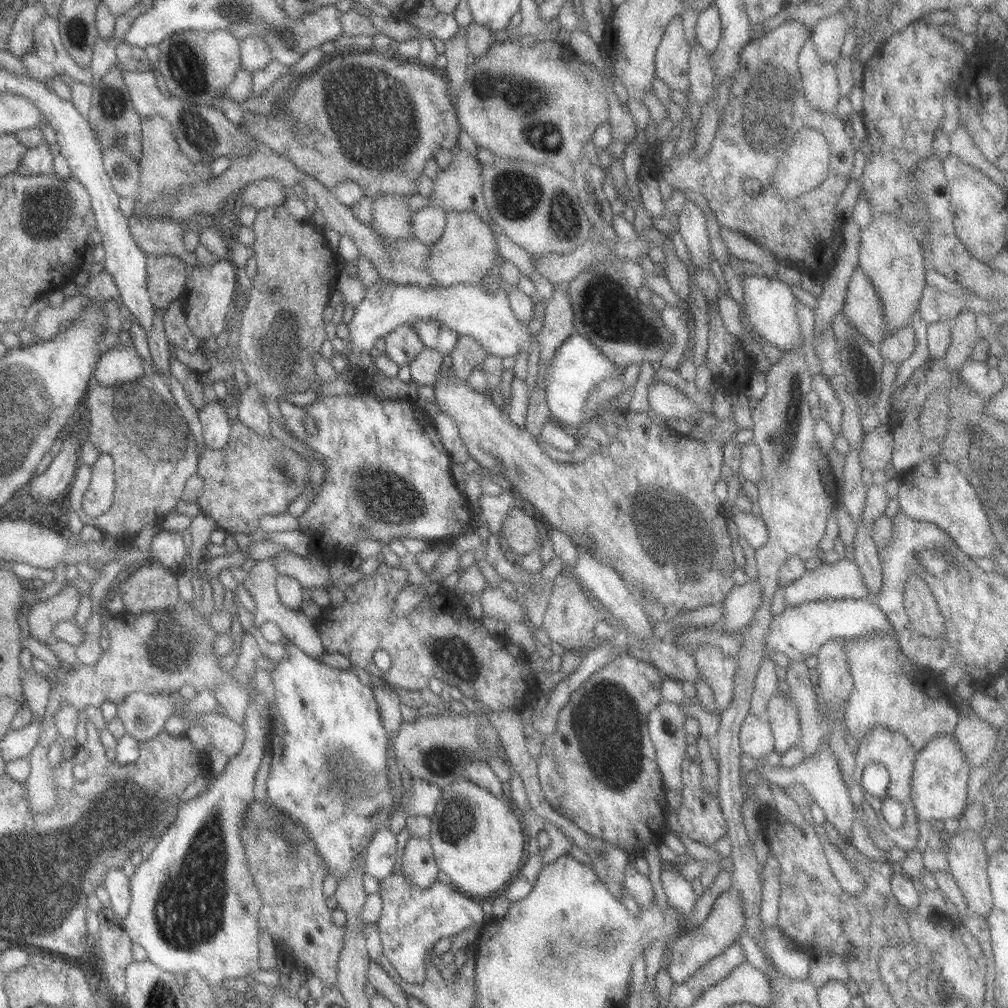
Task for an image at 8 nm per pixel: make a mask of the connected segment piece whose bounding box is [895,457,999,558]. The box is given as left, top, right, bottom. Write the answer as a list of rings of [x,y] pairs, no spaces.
[[[939,457],[919,462],[913,469],[896,477],[898,481],[898,510],[916,521],[930,522],[953,538],[959,550],[971,558],[995,558],[999,546],[993,538],[988,516],[973,485],[952,462]]]

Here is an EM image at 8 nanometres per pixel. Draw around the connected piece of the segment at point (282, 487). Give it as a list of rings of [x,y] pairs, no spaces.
[[[237,420],[230,424],[230,436],[225,447],[213,450],[202,446],[199,452],[196,452],[196,457],[195,475],[199,476],[204,484],[196,503],[199,504],[200,512],[217,524],[218,530],[229,535],[253,533],[259,526],[259,518],[278,515],[287,510],[291,501],[297,498],[309,484],[310,463],[276,438],[257,435]]]

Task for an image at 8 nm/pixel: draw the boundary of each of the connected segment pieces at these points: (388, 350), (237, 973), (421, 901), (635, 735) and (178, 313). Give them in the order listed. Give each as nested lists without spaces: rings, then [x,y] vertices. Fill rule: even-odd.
[[[410,325],[398,326],[383,338],[383,354],[398,367],[408,365],[424,347]]]
[[[254,691],[249,695],[248,707],[242,722],[243,744],[231,759],[218,762],[215,778],[193,798],[182,801],[171,823],[159,835],[155,847],[147,859],[141,860],[128,879],[129,907],[122,921],[129,941],[145,951],[147,961],[162,971],[176,977],[185,976],[190,970],[200,976],[214,992],[223,980],[234,982],[260,970],[258,962],[257,912],[262,899],[247,871],[247,859],[239,832],[243,818],[252,802],[252,786],[255,772],[261,764],[265,745],[259,711],[266,708],[264,699]]]
[[[389,876],[379,881],[378,886],[382,910],[375,926],[383,957],[395,969],[401,982],[419,984],[424,979],[427,953],[441,938],[450,938],[469,926],[483,923],[481,903],[463,896],[451,885],[435,881],[429,889],[417,889],[405,879]]]
[[[632,654],[614,655],[605,666],[585,679],[559,710],[555,730],[543,735],[541,756],[536,759],[536,775],[547,804],[561,816],[568,818],[590,837],[619,847],[627,854],[641,857],[649,844],[658,847],[670,833],[667,830],[667,802],[662,776],[656,765],[654,748],[645,724],[645,717],[661,701],[659,688],[663,676],[649,662]],[[619,690],[624,690],[634,706],[619,706]]]
[[[177,297],[168,304],[164,312],[164,335],[173,347],[180,348],[192,356],[200,349],[201,342],[187,328],[184,299]]]

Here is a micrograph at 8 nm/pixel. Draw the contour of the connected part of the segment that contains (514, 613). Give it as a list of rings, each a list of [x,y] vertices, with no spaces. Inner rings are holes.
[[[484,585],[480,593],[482,616],[501,620],[504,624],[508,622],[524,624],[523,618],[525,618],[526,610],[521,605],[521,600],[509,599],[499,587],[493,588],[489,585]]]

